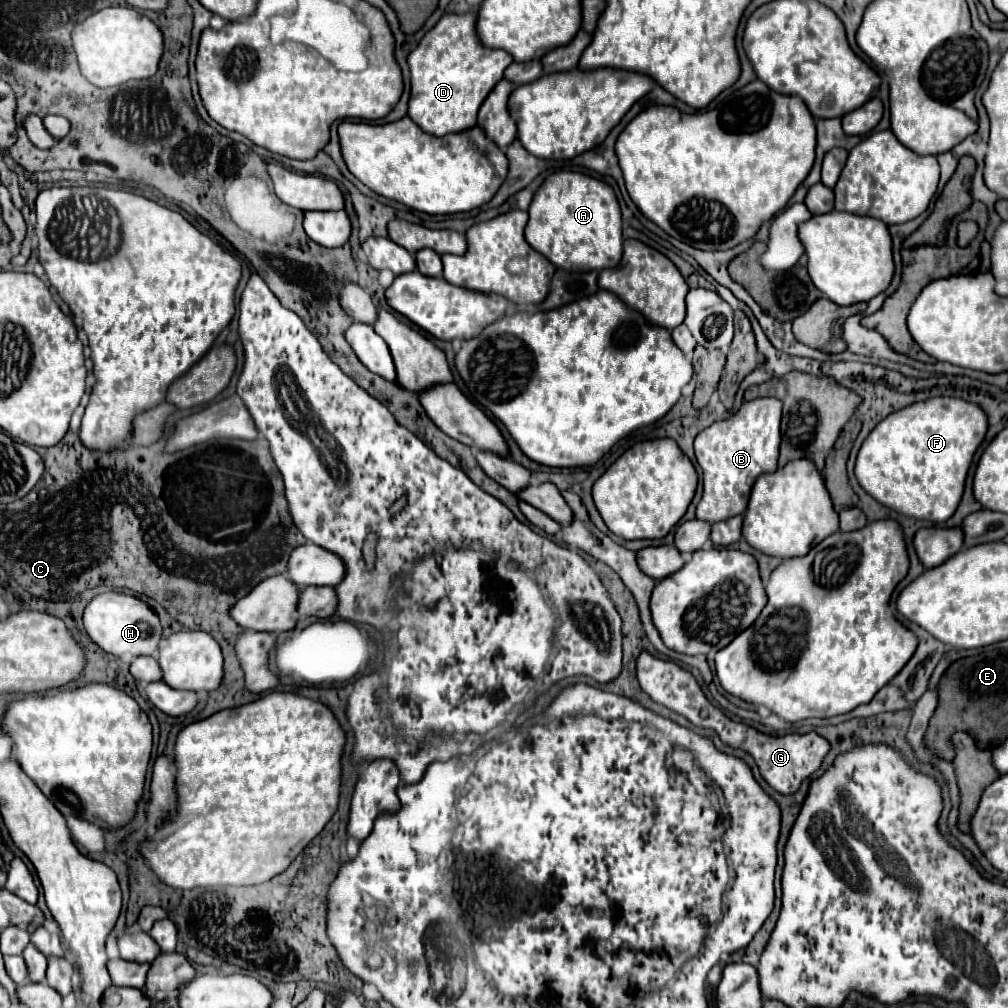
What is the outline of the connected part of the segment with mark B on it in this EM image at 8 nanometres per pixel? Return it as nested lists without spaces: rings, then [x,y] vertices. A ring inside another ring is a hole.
[[[754,398],[738,412],[704,428],[694,440],[694,452],[704,472],[704,494],[696,508],[696,518],[720,522],[744,514],[750,490],[760,474],[776,472],[780,448],[782,402],[778,398]]]

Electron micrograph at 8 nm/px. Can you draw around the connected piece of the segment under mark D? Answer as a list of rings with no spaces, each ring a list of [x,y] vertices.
[[[476,12],[444,14],[408,56],[412,74],[408,116],[424,132],[434,136],[446,136],[476,126],[482,102],[502,80],[510,62],[514,62],[512,56],[498,48],[486,48],[478,40]]]

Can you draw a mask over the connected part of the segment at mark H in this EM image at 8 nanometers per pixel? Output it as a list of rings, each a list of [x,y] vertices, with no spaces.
[[[122,592],[98,594],[84,610],[84,626],[90,634],[90,638],[108,654],[140,656],[130,666],[130,674],[138,682],[162,680],[162,668],[152,658],[152,654],[156,654],[160,638],[162,638],[162,624],[160,624],[158,614],[146,602],[142,602],[136,596],[122,594]]]

